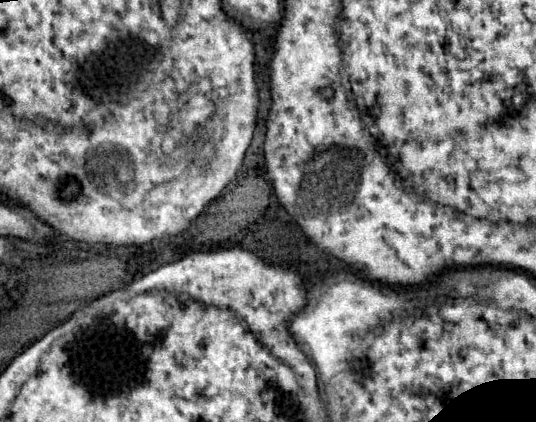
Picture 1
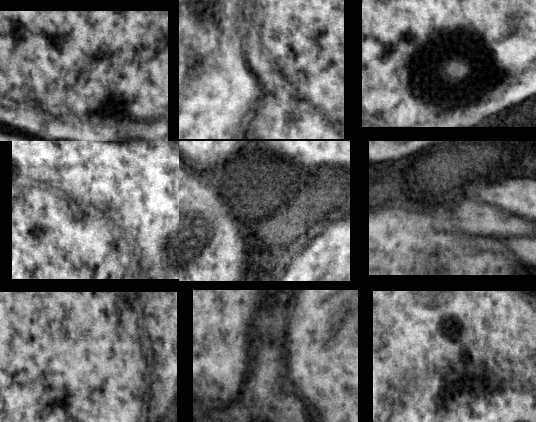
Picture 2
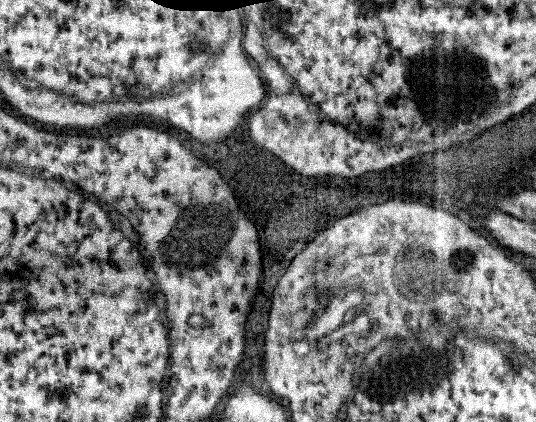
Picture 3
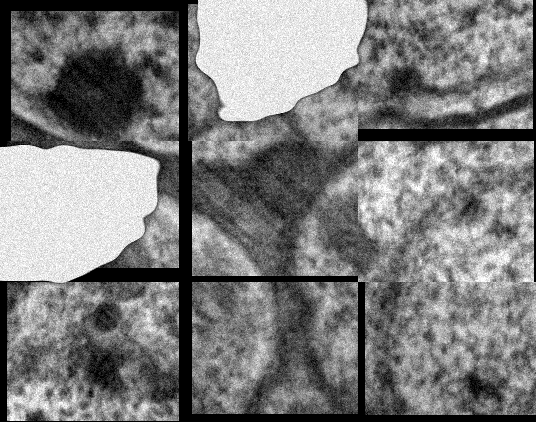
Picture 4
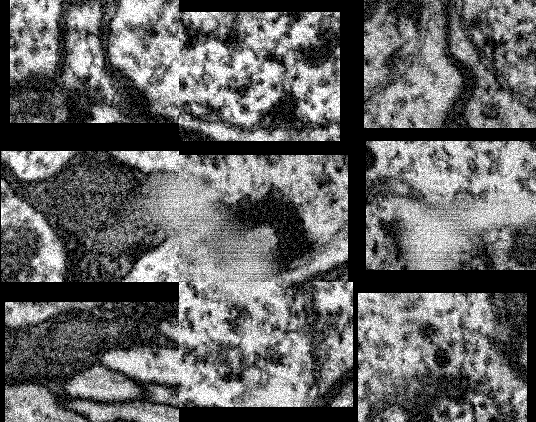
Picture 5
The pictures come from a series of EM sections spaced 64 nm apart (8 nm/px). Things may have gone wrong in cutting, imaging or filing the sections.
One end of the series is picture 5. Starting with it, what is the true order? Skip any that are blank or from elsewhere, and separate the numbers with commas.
5, 2, 4, 3, 1

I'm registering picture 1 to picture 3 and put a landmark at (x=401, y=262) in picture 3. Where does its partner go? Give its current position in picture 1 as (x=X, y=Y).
(x=129, y=178)

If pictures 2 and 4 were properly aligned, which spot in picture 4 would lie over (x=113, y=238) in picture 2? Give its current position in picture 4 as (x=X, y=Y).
(x=430, y=241)

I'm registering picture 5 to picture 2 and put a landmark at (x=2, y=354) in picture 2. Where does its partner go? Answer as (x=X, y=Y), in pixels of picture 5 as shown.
(x=179, y=328)

